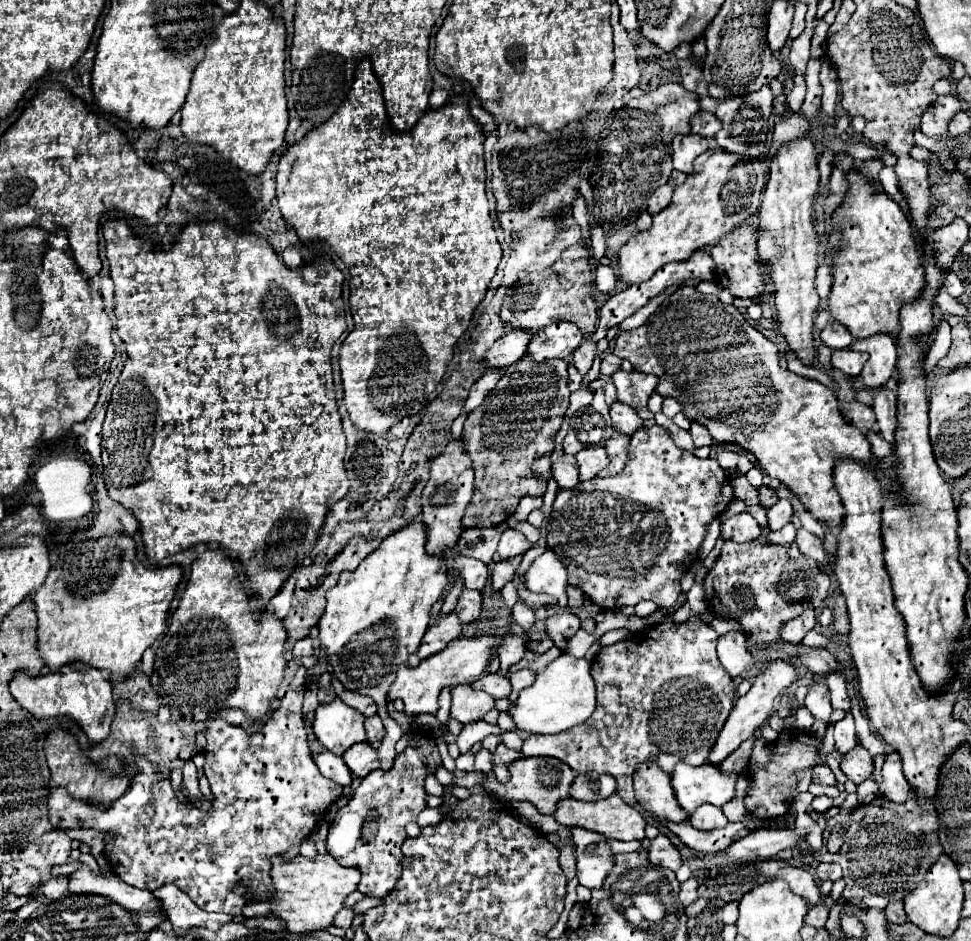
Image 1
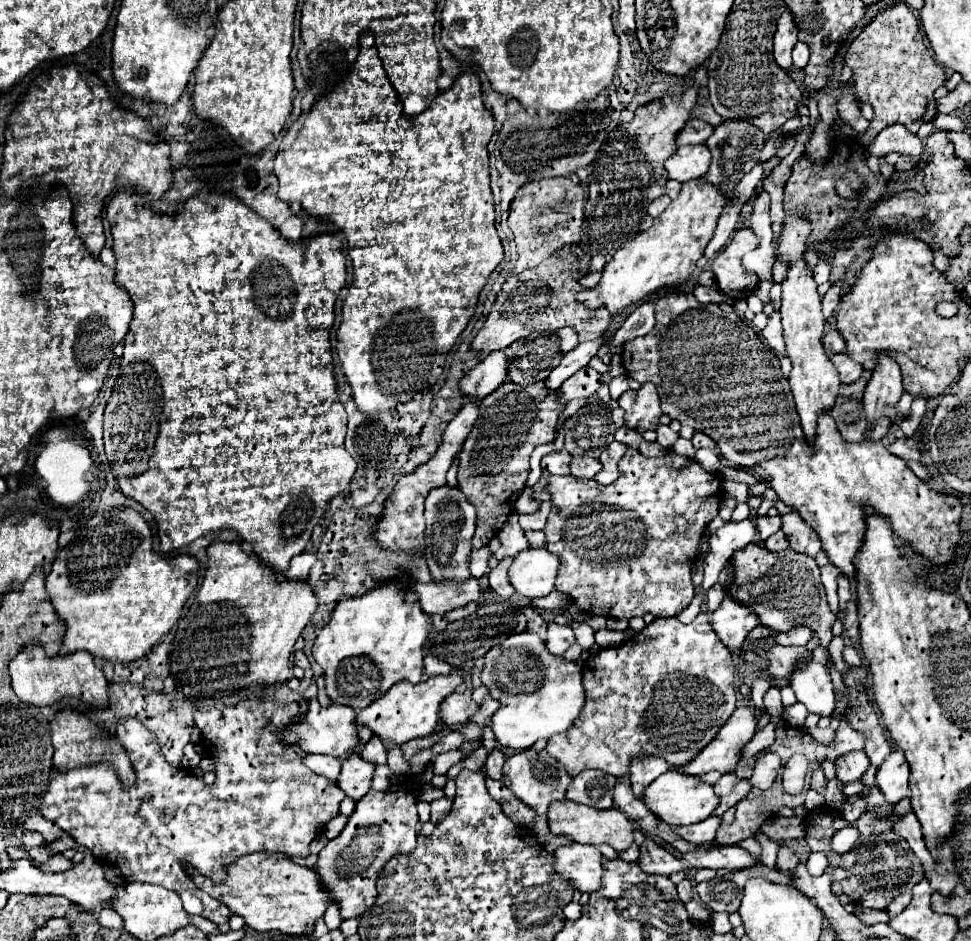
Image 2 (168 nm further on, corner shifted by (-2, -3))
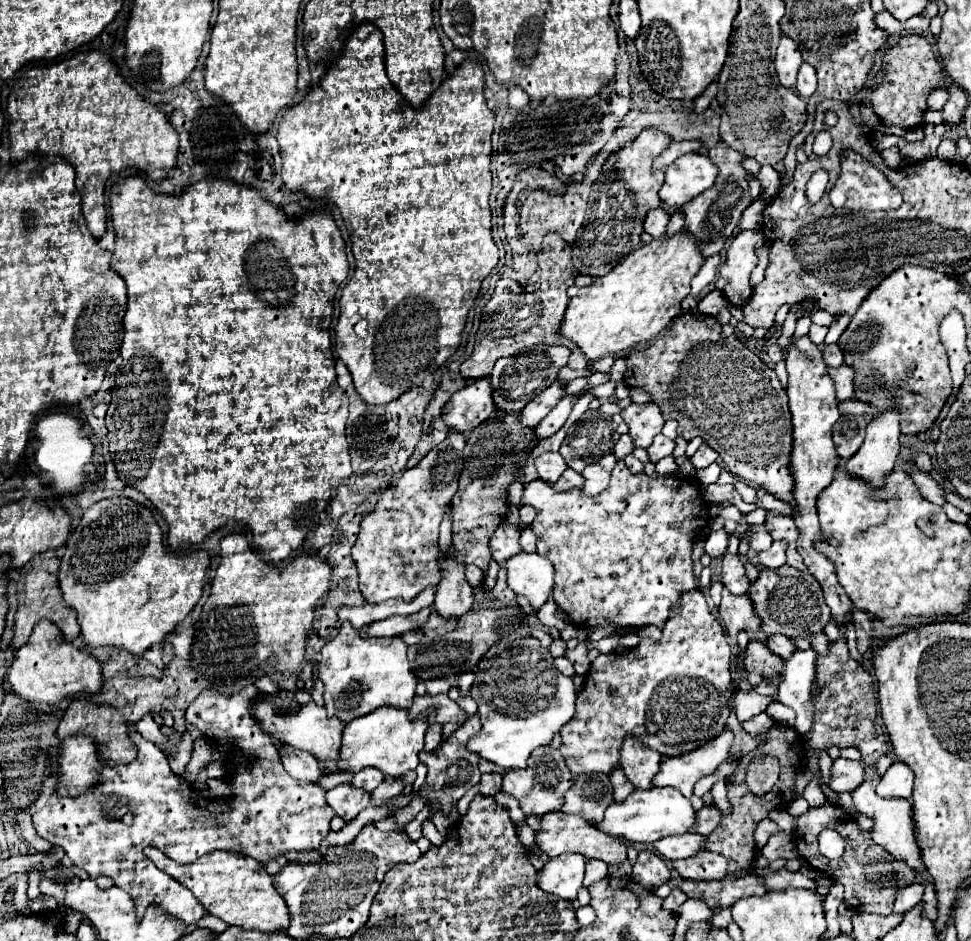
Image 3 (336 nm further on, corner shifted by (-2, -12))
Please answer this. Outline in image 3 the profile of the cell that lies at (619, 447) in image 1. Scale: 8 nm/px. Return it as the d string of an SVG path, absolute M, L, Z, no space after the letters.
M607 454L605 458L601 458L599 462L595 464L589 464L585 470L583 470L583 476L585 476L585 486L583 486L583 492L587 496L597 496L601 494L607 484L609 484L609 476L611 476L611 470L613 466L617 464L617 458L613 454Z

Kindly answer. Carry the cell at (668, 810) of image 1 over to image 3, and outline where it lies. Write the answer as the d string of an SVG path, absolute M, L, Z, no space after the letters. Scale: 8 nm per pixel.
M627 736L627 740L623 742L619 764L635 788L649 790L653 786L651 782L659 772L659 762L661 762L659 752L651 752L649 748L637 744L633 736Z

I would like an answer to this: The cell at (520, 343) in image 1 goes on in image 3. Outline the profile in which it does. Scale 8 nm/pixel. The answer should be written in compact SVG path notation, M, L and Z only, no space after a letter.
M489 378L471 380L463 390L455 392L443 408L443 420L457 432L471 432L495 412L491 400L493 388Z

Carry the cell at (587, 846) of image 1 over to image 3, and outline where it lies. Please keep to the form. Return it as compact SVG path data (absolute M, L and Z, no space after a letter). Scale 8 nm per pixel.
M563 854L551 858L543 866L543 870L539 870L541 888L561 896L563 900L573 902L577 898L579 888L583 886L585 862L587 858L583 854Z

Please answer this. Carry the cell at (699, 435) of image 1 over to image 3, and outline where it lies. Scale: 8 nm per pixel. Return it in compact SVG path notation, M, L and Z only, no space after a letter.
M701 444L699 446L699 450L691 456L691 464L695 466L695 468L707 468L709 464L713 464L715 460L717 460L717 452L713 450L713 448L709 448L707 444Z

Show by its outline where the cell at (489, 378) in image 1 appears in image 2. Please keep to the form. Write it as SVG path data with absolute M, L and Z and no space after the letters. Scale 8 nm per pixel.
M467 403L463 405L463 409L455 415L455 419L447 425L441 445L439 449L433 453L433 457L419 465L413 473L401 477L391 493L391 497L387 497L387 501L383 503L383 513L379 517L379 525L373 531L373 539L377 541L377 545L385 551L407 551L411 555L415 553L423 553L423 539L425 539L425 519L423 519L423 501L429 495L431 489L435 487L443 487L445 485L445 475L453 463L453 459L457 457L457 453L461 451L473 423L477 421L479 411L477 411L477 403Z

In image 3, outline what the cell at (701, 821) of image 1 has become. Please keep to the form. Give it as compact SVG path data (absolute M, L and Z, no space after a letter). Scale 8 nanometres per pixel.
M687 832L683 836L671 836L667 840L655 842L657 852L667 860L679 860L679 858L695 856L705 846L707 846L707 836L701 836L697 832Z

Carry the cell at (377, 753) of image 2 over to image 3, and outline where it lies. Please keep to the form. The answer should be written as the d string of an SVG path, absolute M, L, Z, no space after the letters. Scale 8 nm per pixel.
M363 768L363 770L359 770L359 772L353 776L355 786L365 788L367 792L371 792L373 788L377 788L381 780L383 780L383 772L377 770L377 768Z

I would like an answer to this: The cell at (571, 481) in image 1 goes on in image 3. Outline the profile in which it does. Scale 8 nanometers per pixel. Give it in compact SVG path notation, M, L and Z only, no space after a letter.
M549 452L535 460L535 468L537 468L537 474L541 480L555 484L559 480L559 476L567 470L567 462L563 460L563 456L559 452L555 452L555 454Z

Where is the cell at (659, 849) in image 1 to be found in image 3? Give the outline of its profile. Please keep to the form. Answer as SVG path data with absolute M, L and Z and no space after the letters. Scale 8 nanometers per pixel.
M641 850L637 856L637 862L633 864L633 880L637 884L643 884L645 888L655 890L661 884L671 880L671 868L661 856L649 850Z

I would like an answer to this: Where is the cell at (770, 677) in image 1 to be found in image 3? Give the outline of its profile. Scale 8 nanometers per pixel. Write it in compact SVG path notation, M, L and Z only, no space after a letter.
M721 732L711 744L703 744L699 752L691 752L691 756L679 756L679 760L667 760L663 756L661 770L655 778L655 786L671 786L679 788L679 792L687 798L693 794L693 786L699 778L713 774L719 764L729 760L729 748L733 744L733 732Z

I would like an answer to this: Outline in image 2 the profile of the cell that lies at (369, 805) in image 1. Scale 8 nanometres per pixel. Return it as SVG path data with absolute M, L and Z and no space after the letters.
M405 789L369 791L349 817L347 827L339 837L331 839L319 853L315 871L323 877L323 885L335 895L341 919L363 915L373 907L377 899L375 881L383 871L383 865L397 853L411 853L417 847L417 809L415 793Z

